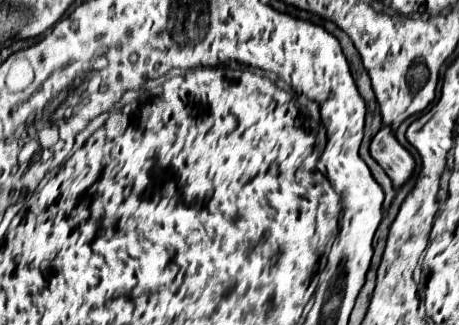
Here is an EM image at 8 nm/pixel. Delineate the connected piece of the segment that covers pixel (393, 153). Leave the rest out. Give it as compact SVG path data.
M383 127L371 141L371 155L383 167L393 181L395 189L401 189L415 171L413 155L395 139L389 127Z

